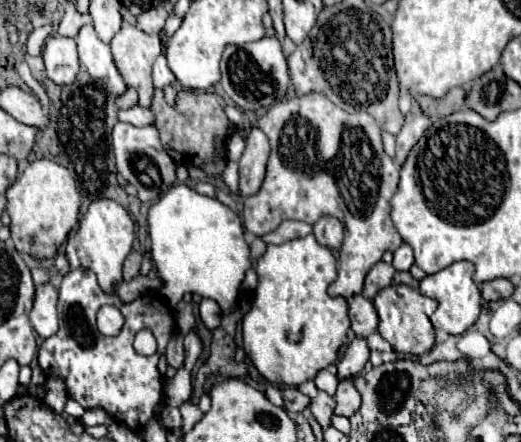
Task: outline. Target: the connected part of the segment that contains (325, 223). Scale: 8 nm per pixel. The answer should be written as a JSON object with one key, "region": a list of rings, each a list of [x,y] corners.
{"region":[[[322,216],[314,224],[314,236],[316,236],[316,240],[320,244],[328,246],[328,248],[340,248],[342,234],[344,234],[342,222],[336,220],[336,218],[332,218],[332,216]]]}

